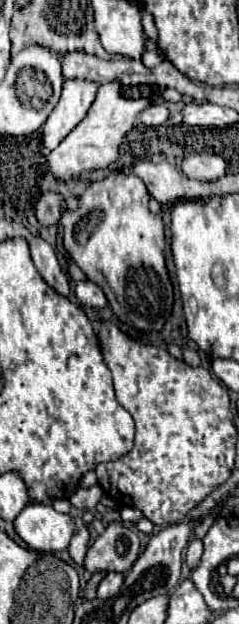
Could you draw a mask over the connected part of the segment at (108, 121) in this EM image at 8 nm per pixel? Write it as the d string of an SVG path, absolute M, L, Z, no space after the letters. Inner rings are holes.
M117 83L101 85L97 91L97 99L95 99L93 107L89 109L87 117L59 143L57 149L53 149L47 155L53 177L59 181L71 181L71 179L79 177L83 171L93 171L93 169L101 169L103 165L111 165L117 159L119 145L121 145L125 133L135 125L135 117L139 115L141 109L151 103L151 98L132 100L121 97Z

